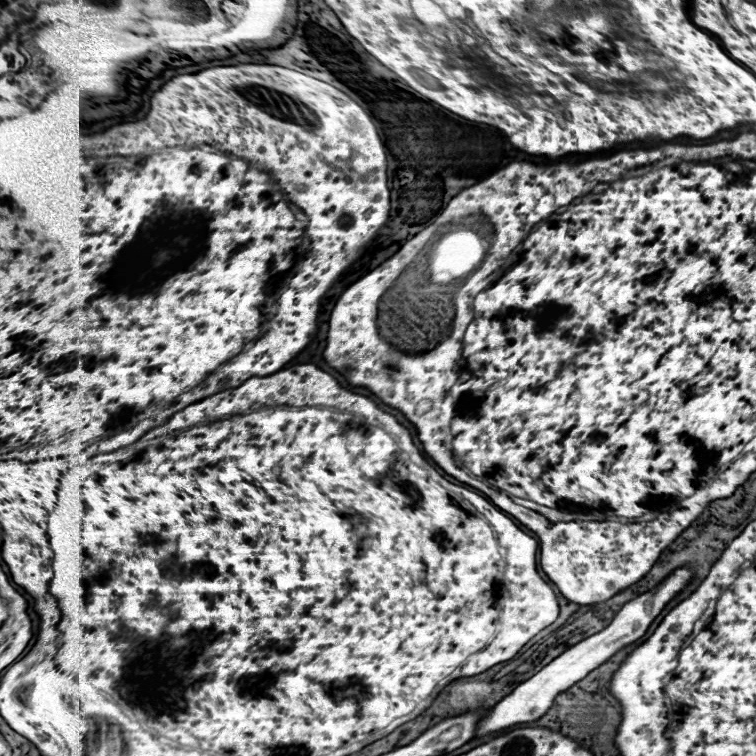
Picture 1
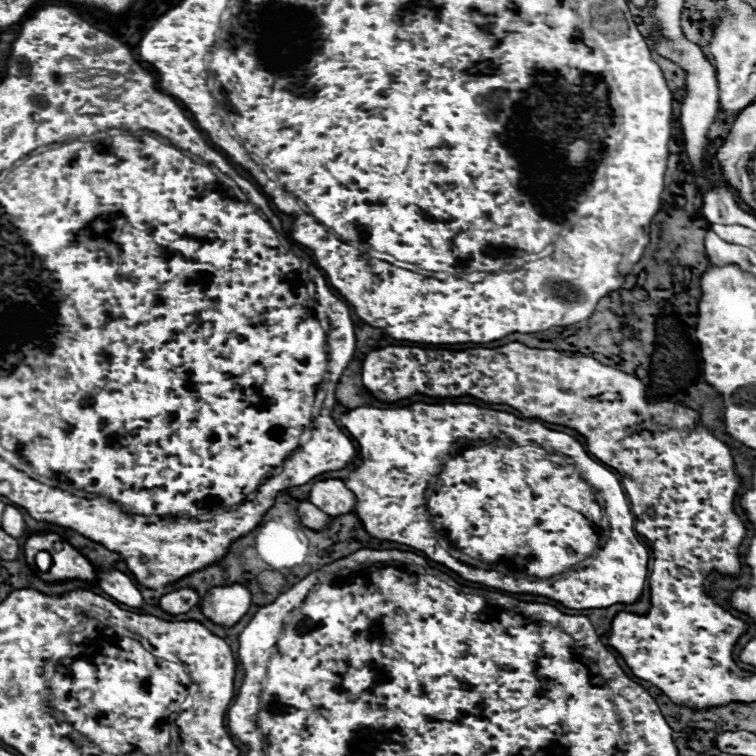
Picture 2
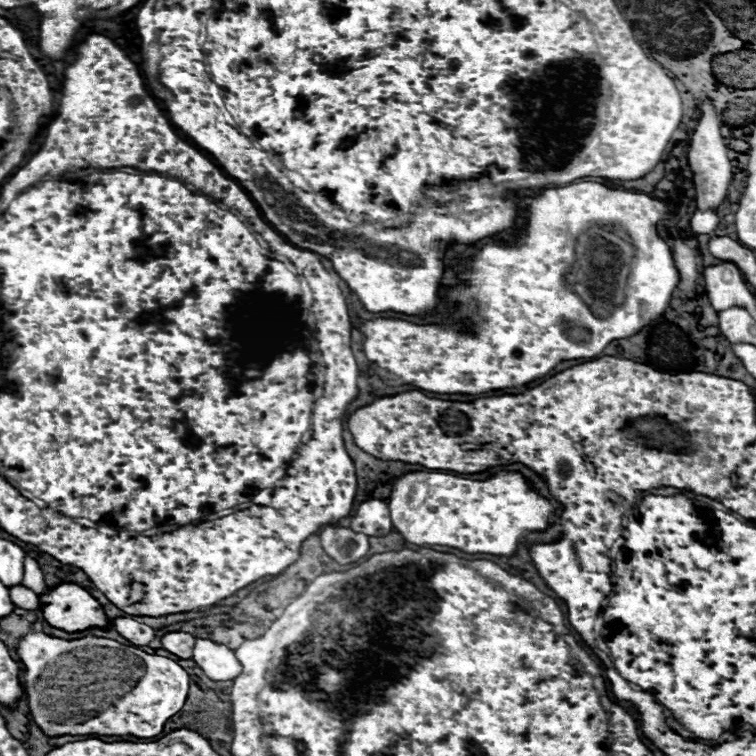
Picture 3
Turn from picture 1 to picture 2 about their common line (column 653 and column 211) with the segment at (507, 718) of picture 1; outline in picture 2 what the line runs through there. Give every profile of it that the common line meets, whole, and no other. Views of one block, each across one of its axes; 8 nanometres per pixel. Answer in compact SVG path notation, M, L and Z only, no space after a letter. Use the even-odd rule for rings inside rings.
M240 584L222 586L206 592L206 596L200 602L200 610L210 622L224 628L234 628L236 622L248 612L250 600L252 596L248 588Z

